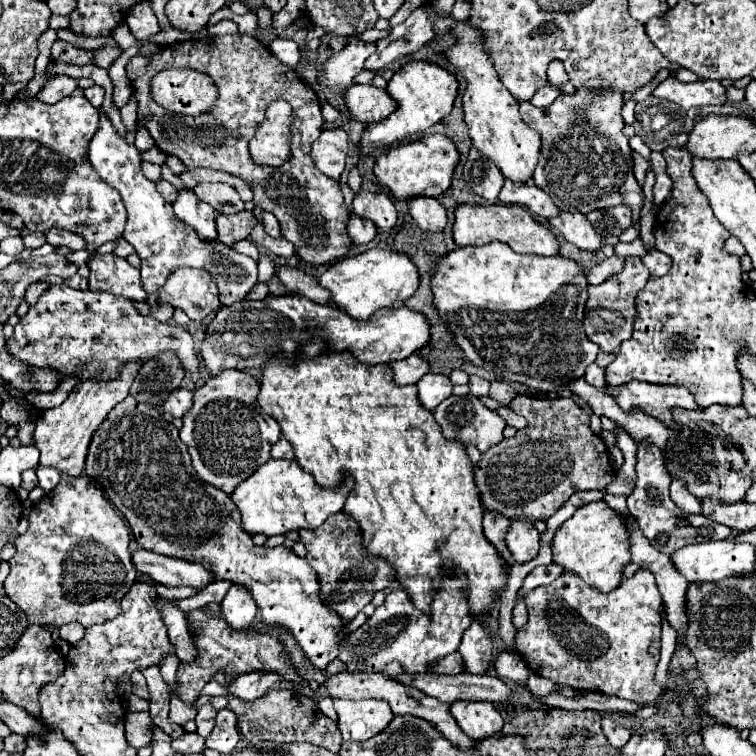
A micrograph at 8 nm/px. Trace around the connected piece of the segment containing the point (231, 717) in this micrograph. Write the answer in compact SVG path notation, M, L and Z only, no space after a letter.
M228 709L218 711L216 725L214 725L210 737L206 739L206 747L214 749L222 755L228 755L236 749L238 739L240 739L240 733L238 733L238 727L236 727L236 715Z

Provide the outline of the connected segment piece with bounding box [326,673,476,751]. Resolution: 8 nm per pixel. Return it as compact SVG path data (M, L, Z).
M340 673L340 675L332 675L326 681L326 689L328 689L332 699L384 699L384 701L390 703L394 715L414 715L414 717L420 717L420 719L436 725L436 729L440 729L440 733L444 733L444 739L454 743L456 749L464 749L464 751L476 749L476 739L468 737L456 725L456 719L450 713L450 705L444 705L442 701L436 701L434 697L426 697L424 693L420 693L414 687L396 683L388 677L384 677L382 673Z

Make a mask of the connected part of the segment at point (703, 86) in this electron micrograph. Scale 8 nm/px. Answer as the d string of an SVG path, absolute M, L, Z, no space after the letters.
M674 77L664 79L656 91L654 97L668 99L682 109L690 109L694 105L724 105L726 103L726 89L720 81L696 81L696 83L680 83Z

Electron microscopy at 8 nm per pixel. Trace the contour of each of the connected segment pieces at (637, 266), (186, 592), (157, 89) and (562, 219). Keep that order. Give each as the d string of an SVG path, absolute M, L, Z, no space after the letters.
M628 257L624 263L624 269L604 281L602 285L590 285L588 287L588 303L586 303L586 317L584 317L584 329L592 343L596 343L602 351L612 353L620 347L622 341L626 341L632 335L632 325L636 317L636 305L634 299L640 289L644 289L650 273L644 269L642 261L638 257Z
M156 584L156 592L162 598L167 600L174 600L174 599L185 599L189 598L199 591L192 587L177 587L177 588L169 588L164 585Z
M183 68L165 69L156 74L150 83L150 93L160 107L182 115L206 113L218 97L216 85L208 75Z
M560 213L558 217L550 219L550 225L572 245L582 251L598 251L602 247L600 235L588 225L582 213Z

